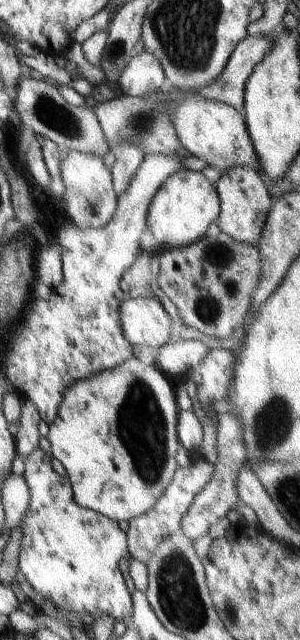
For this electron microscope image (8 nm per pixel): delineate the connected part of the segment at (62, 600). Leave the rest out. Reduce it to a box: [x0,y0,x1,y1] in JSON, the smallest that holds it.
[18,446,133,623]

